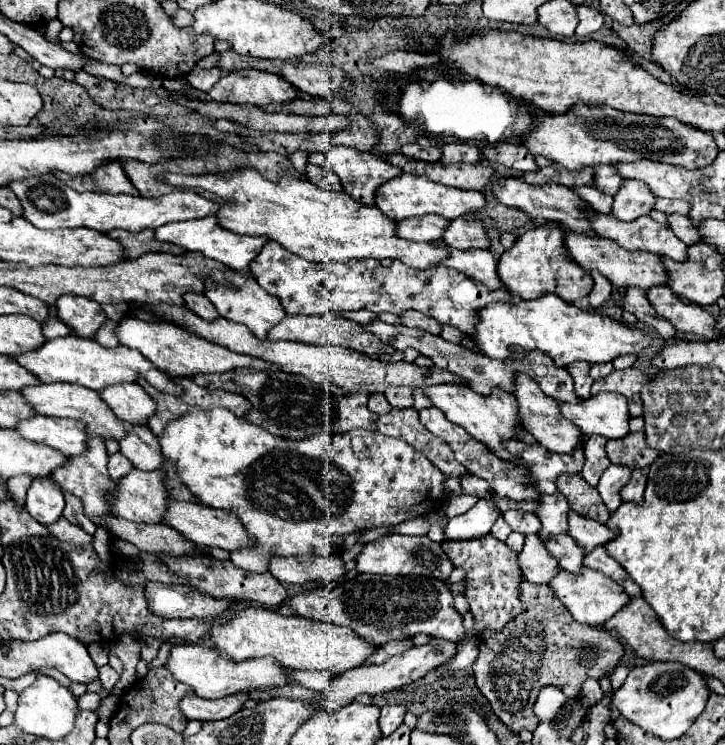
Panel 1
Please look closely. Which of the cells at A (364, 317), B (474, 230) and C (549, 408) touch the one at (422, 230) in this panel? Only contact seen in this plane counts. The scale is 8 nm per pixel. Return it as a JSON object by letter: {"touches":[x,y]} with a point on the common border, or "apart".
{"A":"apart","B":{"touches":[444,229]},"C":"apart"}

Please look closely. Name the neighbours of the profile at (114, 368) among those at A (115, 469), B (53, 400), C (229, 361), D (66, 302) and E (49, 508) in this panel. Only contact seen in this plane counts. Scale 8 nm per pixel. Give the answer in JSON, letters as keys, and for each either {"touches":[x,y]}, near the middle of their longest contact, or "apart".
{"A":"apart","B":{"touches":[71,383]},"C":{"touches":[146,359]},"D":{"touches":[82,336]},"E":"apart"}

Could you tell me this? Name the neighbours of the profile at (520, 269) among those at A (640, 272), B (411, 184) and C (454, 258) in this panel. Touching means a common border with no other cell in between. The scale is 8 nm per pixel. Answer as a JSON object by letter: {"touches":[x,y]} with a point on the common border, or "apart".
{"A":{"touches":[570,257]},"B":"apart","C":{"touches":[498,273]}}

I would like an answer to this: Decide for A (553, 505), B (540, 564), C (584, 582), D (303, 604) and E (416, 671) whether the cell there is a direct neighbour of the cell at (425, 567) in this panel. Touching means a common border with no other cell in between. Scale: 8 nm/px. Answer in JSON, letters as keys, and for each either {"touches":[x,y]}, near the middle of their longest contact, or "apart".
{"A":"apart","B":"apart","C":"apart","D":{"touches":[403,575]},"E":"apart"}

